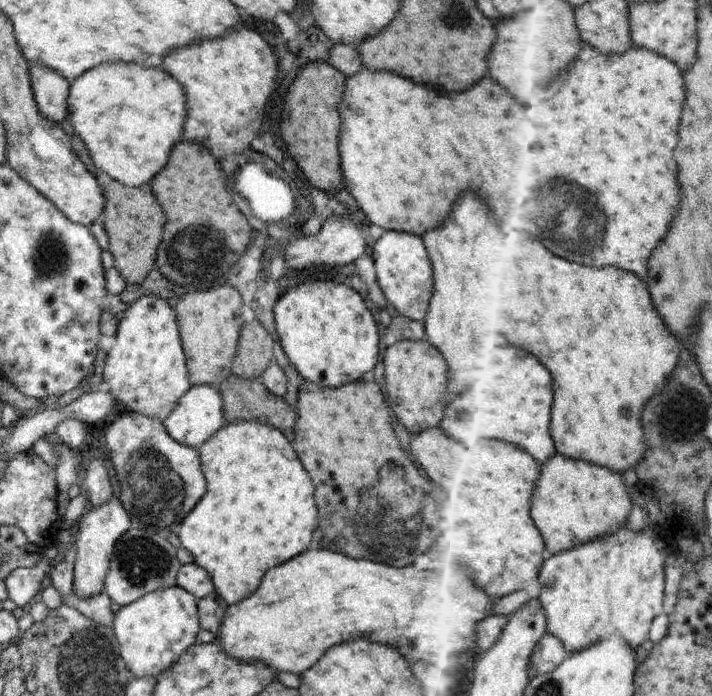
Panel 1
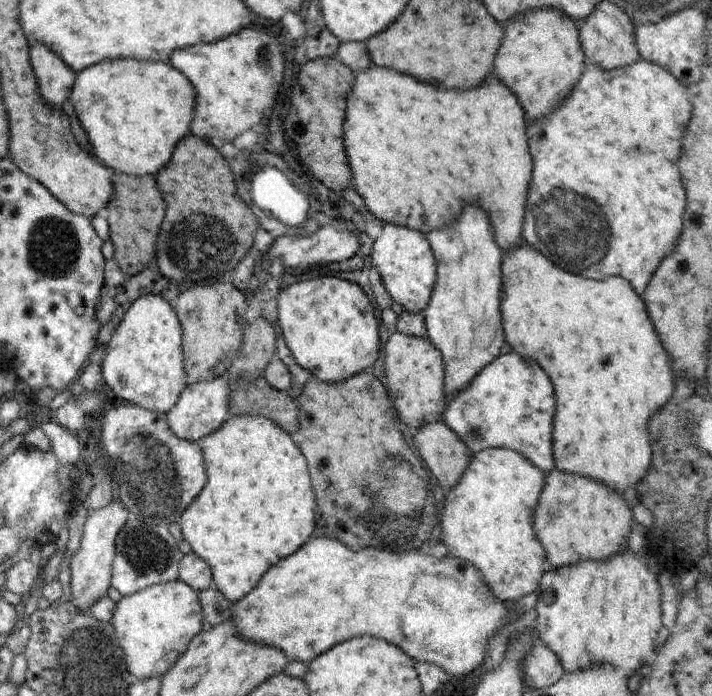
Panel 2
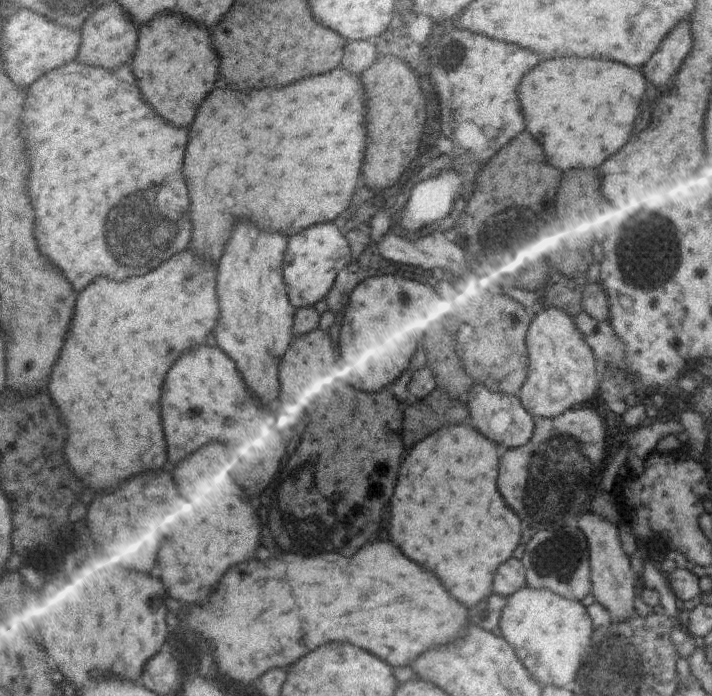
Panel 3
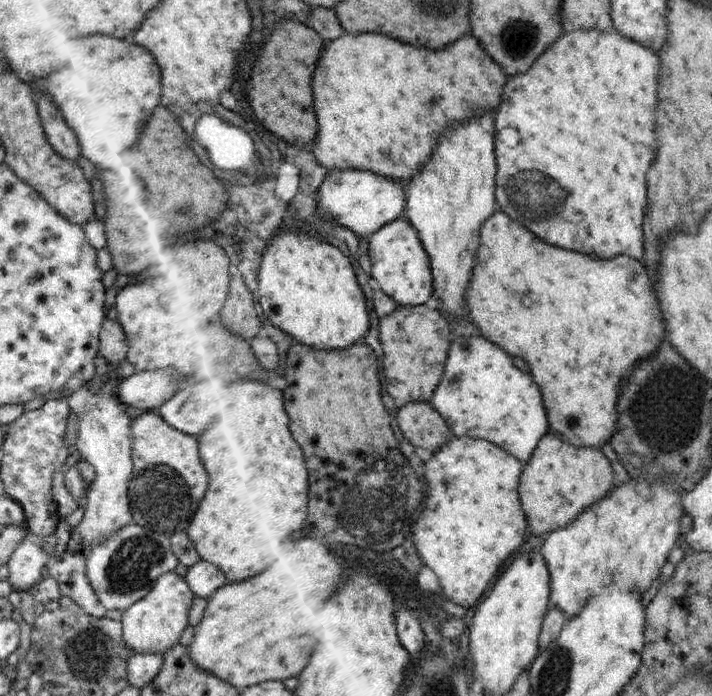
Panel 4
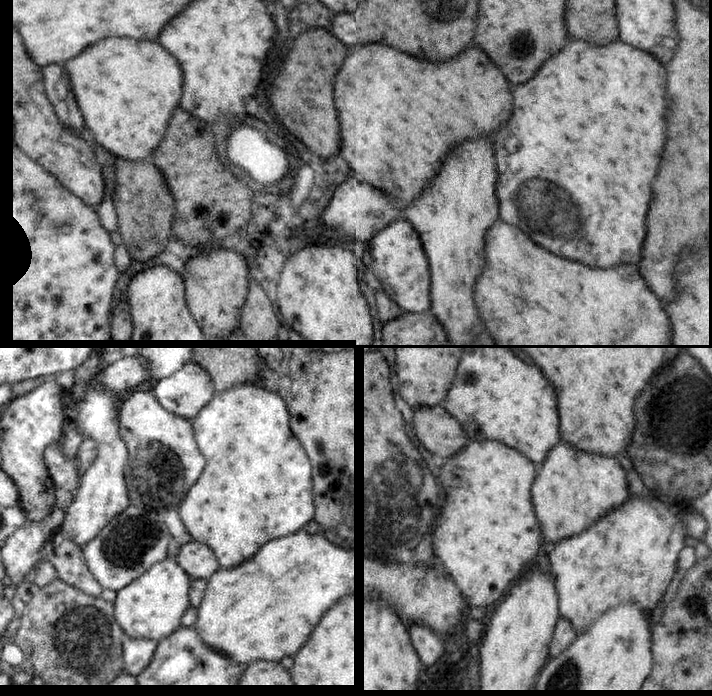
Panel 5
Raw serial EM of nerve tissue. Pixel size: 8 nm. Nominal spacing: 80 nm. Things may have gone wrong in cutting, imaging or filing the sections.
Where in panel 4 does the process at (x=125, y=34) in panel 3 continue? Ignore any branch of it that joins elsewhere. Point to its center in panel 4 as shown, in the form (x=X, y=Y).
(x=587, y=5)

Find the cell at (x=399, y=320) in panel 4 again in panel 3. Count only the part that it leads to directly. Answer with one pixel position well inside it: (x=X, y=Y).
(x=308, y=375)

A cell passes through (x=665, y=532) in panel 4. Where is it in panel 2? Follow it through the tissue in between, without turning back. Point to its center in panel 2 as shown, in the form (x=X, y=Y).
(x=597, y=613)

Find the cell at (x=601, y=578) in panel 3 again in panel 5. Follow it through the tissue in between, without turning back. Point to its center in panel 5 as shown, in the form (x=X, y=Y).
(x=103, y=494)

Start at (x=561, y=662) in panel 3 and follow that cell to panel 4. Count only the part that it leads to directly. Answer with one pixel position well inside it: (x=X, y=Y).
(x=154, y=626)

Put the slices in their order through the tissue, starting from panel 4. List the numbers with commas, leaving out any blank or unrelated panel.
4, 5, 1, 2, 3

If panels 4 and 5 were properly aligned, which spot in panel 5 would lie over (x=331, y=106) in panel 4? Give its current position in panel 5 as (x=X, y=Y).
(x=347, y=106)

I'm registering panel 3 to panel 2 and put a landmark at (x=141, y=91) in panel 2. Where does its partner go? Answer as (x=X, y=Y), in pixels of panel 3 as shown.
(x=578, y=86)

